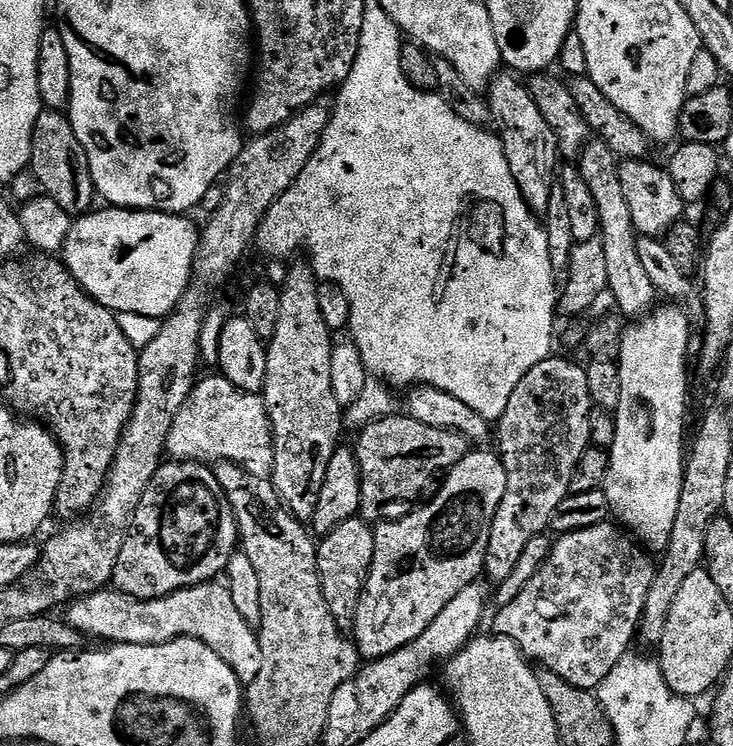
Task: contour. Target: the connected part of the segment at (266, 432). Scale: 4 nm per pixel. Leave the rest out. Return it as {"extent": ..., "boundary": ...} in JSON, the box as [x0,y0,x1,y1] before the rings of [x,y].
{"extent":[167,374,274,480],"boundary":[[[213,374],[199,381],[170,426],[167,455],[172,460],[229,460],[259,480],[271,477],[274,466],[272,423],[263,395],[240,392],[229,380]]]}

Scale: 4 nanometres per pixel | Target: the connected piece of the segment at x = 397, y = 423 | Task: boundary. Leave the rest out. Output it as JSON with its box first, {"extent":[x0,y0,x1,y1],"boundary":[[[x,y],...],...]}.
{"extent":[354,414,470,522],"boundary":[[[407,414],[382,416],[371,424],[363,425],[359,431],[360,437],[357,438],[356,444],[354,443],[362,486],[359,515],[369,522],[375,521],[380,508],[386,507],[387,504],[396,504],[399,500],[412,500],[419,492],[426,491],[435,476],[443,477],[455,464],[462,462],[462,458],[466,458],[470,451],[468,439],[460,433],[434,430],[434,426],[426,426]]]}

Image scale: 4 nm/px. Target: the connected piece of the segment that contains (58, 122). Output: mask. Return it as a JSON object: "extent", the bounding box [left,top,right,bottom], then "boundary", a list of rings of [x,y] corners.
{"extent":[30,110,98,218],"boundary":[[[44,110],[34,124],[30,173],[39,191],[58,202],[71,217],[79,218],[93,211],[92,203],[97,203],[98,193],[90,174],[90,162],[82,142],[78,142],[78,134],[74,134],[72,121],[63,111]]]}

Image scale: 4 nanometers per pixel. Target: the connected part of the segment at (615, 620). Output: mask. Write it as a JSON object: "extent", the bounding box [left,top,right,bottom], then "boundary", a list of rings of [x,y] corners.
{"extent":[491,522,657,690],"boundary":[[[612,522],[557,535],[550,554],[538,570],[538,574],[534,574],[534,578],[530,578],[530,582],[526,582],[526,586],[522,586],[522,594],[518,594],[518,598],[514,598],[514,602],[510,602],[505,608],[501,608],[495,613],[497,616],[492,620],[491,631],[495,635],[506,637],[507,640],[513,640],[529,661],[535,662],[540,668],[549,668],[551,672],[558,674],[558,678],[562,678],[570,686],[595,690],[600,687],[600,683],[604,681],[606,674],[610,674],[610,670],[614,670],[614,666],[618,666],[621,658],[629,655],[631,648],[628,647],[631,646],[632,639],[634,641],[637,639],[640,618],[644,615],[644,607],[646,606],[646,598],[650,594],[650,586],[656,577],[657,565],[654,560],[652,564],[651,558],[653,559],[647,551],[642,550],[641,545],[623,527]]]}

